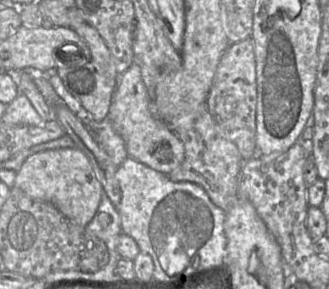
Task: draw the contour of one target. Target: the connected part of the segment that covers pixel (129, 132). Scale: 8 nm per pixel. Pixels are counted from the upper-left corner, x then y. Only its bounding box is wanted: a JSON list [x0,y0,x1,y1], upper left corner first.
[107,64,184,175]

